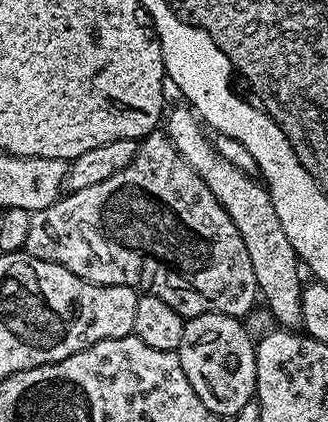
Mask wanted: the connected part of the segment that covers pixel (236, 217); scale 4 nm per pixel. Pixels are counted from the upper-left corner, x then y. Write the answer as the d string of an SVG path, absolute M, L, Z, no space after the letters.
M183 107L176 108L173 112L171 109L167 113L166 134L172 139L172 145L176 147L178 154L182 154L185 162L204 179L206 186L210 186L214 198L222 202L234 226L238 226L242 242L246 242L246 254L250 254L250 266L254 266L256 291L263 307L281 329L299 329L302 325L302 290L305 286L305 281L298 278L298 266L302 261L294 246L290 246L290 238L286 238L282 222L278 222L278 210L274 210L274 202L267 187L255 175L242 171L234 166L234 162L222 158L215 143L204 137L205 129L196 113L191 107Z

